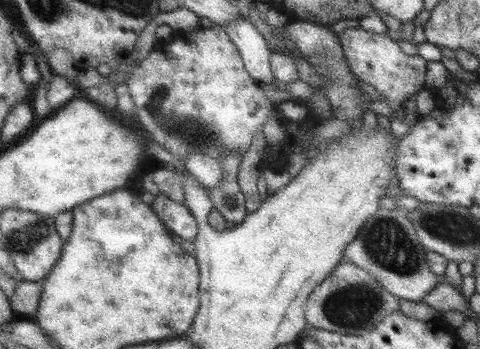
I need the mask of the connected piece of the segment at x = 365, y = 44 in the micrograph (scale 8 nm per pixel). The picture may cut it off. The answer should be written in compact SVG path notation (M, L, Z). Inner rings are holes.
M360 26L346 29L340 38L349 69L359 80L371 84L384 94L386 99L382 102L395 112L406 108L407 98L425 88L427 61L421 55L406 54L394 38L364 30Z

